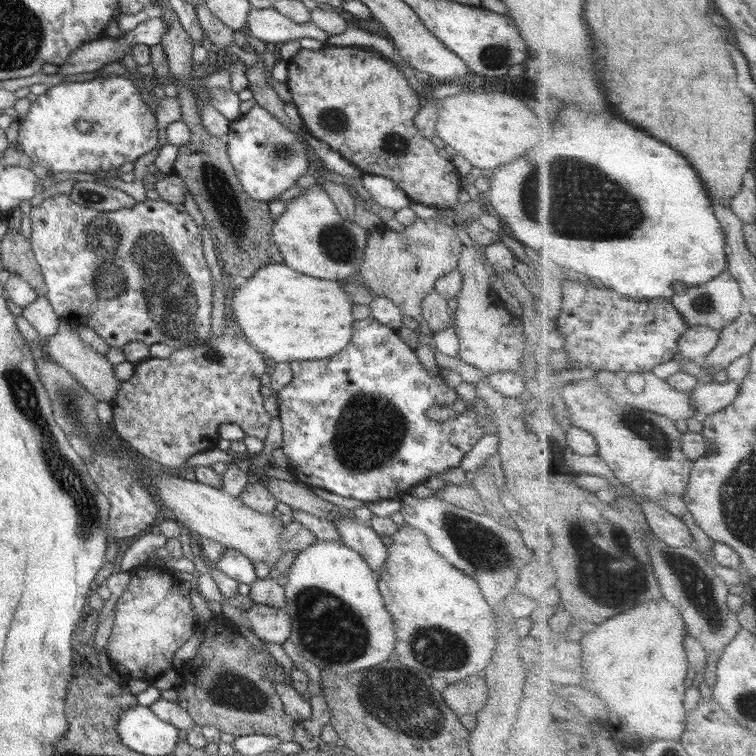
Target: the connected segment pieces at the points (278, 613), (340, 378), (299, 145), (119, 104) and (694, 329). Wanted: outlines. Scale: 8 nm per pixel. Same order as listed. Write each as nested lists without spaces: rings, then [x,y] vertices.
[[[254,603],[244,612],[244,617],[248,620],[248,627],[264,642],[282,645],[292,634],[290,616],[282,609]]]
[[[374,317],[364,318],[354,322],[354,330],[352,330],[352,340],[348,342],[348,346],[337,353],[335,356],[322,360],[296,360],[288,363],[292,369],[292,380],[284,388],[276,393],[276,402],[279,406],[279,418],[282,422],[283,439],[281,448],[290,461],[290,471],[294,479],[308,485],[317,486],[322,490],[328,490],[344,496],[344,498],[356,498],[362,502],[376,502],[376,500],[402,499],[404,496],[411,494],[412,488],[419,483],[426,482],[427,478],[437,476],[441,472],[448,472],[450,468],[459,466],[460,461],[478,440],[484,434],[484,417],[480,405],[478,403],[466,402],[468,411],[464,414],[458,414],[446,422],[436,422],[428,416],[428,409],[434,406],[449,405],[458,398],[454,388],[448,387],[439,375],[432,375],[420,363],[415,350],[412,350],[398,333],[397,329],[390,328],[386,324],[378,322]]]
[[[255,104],[248,114],[231,122],[228,135],[225,137],[229,159],[236,171],[246,195],[259,202],[276,201],[286,190],[296,186],[296,180],[302,178],[310,168],[307,141],[295,130],[284,127],[266,108]]]
[[[119,75],[68,84],[55,81],[49,85],[45,94],[37,96],[36,102],[31,103],[28,114],[18,124],[17,142],[22,146],[23,152],[32,162],[53,173],[107,172],[122,166],[124,162],[135,162],[140,156],[152,152],[158,146],[158,126],[154,112],[142,102],[142,94],[133,82]]]
[[[694,325],[680,338],[682,359],[701,361],[710,355],[722,340],[723,330],[712,326]]]

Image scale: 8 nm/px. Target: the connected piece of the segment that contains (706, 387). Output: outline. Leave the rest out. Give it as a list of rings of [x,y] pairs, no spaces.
[[[710,382],[700,384],[694,391],[694,404],[696,404],[696,417],[704,420],[730,406],[742,393],[742,382]]]

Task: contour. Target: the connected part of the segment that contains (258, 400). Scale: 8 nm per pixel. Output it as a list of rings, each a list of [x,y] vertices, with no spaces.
[[[231,312],[225,317],[226,330],[222,336],[212,335],[208,341],[176,349],[169,358],[150,357],[135,364],[133,375],[120,383],[118,396],[111,403],[112,431],[143,460],[167,471],[176,471],[193,454],[217,447],[220,424],[237,424],[248,436],[264,442],[272,415],[264,409],[261,376],[266,374],[270,364],[268,357],[257,351],[236,324]]]

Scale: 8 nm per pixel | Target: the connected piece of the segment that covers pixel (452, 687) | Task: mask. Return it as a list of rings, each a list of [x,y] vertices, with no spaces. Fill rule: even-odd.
[[[472,678],[472,686],[464,686],[464,682],[448,684],[442,688],[442,698],[446,705],[457,715],[470,713],[478,714],[488,700],[488,688],[484,680]]]

